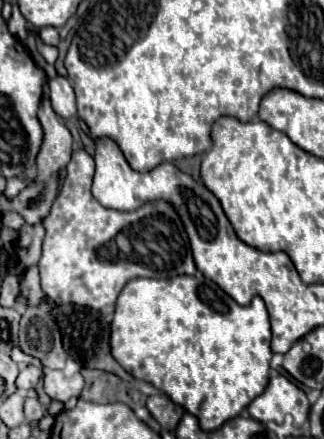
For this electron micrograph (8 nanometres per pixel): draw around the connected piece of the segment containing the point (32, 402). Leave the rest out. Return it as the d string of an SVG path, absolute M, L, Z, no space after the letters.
M26 398L24 414L26 414L28 422L38 422L44 416L44 410L42 410L42 406L40 406L40 402L36 398Z

